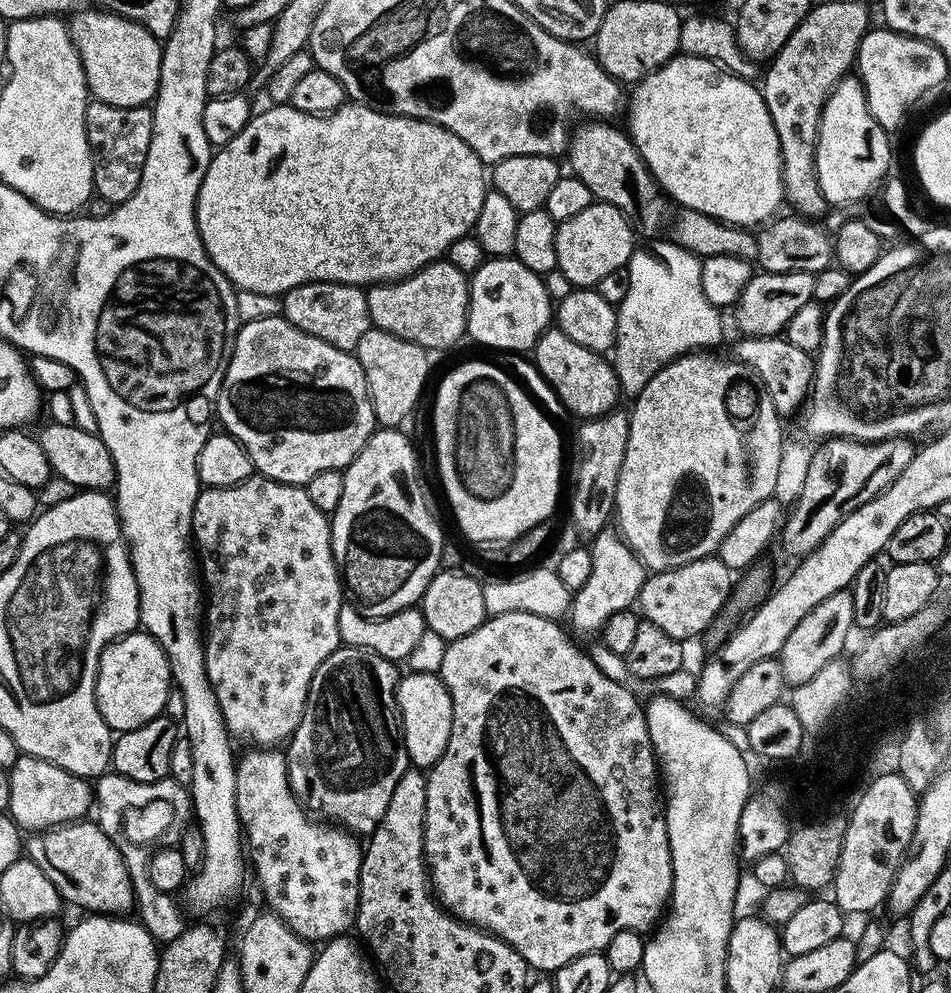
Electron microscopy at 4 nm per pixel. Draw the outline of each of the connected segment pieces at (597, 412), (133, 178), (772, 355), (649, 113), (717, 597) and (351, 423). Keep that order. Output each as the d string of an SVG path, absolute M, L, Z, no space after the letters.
M549 330L536 343L534 349L536 364L540 372L552 383L554 391L560 395L560 400L572 412L584 416L580 418L600 418L603 412L608 412L619 400L622 400L620 379L616 376L615 367L608 364L603 355L586 350L586 346L578 346L566 333L559 330Z
M92 102L88 105L88 117L86 126L88 127L88 141L92 147L92 158L96 162L96 190L95 195L100 196L108 203L108 206L124 204L138 190L142 182L142 174L146 166L146 158L150 154L150 142L154 138L154 118L153 109L145 106L142 108L119 108L109 104Z
M744 338L741 341L734 352L735 359L756 373L763 391L774 402L778 414L788 418L791 412L800 412L805 407L816 377L813 357L786 338Z
M677 55L675 60L671 60L670 63L665 64L663 68L652 73L645 80L641 80L639 84L631 89L632 105L629 108L627 105L626 108L626 116L628 112L626 128L636 144L636 149L640 152L640 157L644 159L644 165L651 170L652 176L656 179L657 184L664 189L665 193L677 205L679 205L678 203L681 204L679 206L681 209L690 212L701 212L710 218L721 220L723 224L731 224L737 228L756 230L767 225L777 215L775 212L780 207L785 207L786 197L784 194L784 163L782 162L778 130L774 130L774 118L770 118L770 110L764 101L763 91L757 85L755 88L752 83L751 79L734 76L731 72L724 71L720 65L709 60L703 60L697 56Z
M719 558L698 560L686 565L684 569L658 572L654 578L645 579L638 608L643 619L654 622L654 626L658 626L660 630L666 630L670 638L689 642L688 640L694 639L695 636L702 635L719 618L720 611L723 610L724 604L726 608L733 591L734 572Z
M283 315L250 321L241 327L220 391L218 420L224 423L223 431L248 450L253 469L263 479L297 486L307 486L326 470L344 472L359 458L378 428L360 359L298 330Z

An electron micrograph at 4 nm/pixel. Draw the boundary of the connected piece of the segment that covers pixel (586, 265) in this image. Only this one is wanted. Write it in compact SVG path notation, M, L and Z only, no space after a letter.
M593 202L590 210L582 210L578 218L570 218L558 227L556 249L560 263L559 275L564 275L577 289L595 289L602 278L614 274L614 270L628 267L638 247L635 235L637 233L632 221L618 209L603 202Z

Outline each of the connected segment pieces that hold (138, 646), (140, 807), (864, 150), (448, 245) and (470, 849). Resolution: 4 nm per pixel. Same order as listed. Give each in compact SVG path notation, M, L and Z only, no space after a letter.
M143 630L117 640L109 646L100 660L96 683L96 701L102 718L113 733L133 732L165 715L168 695L174 692L172 663L164 647Z
M105 774L99 777L98 783L94 788L94 800L98 805L98 812L100 808L100 817L98 817L98 823L103 832L106 833L110 837L110 839L114 842L114 846L124 855L124 864L127 867L128 873L131 876L132 880L132 888L135 891L136 898L136 910L138 914L139 921L142 922L144 927L147 929L150 935L155 939L155 941L159 944L169 944L176 941L181 937L182 933L187 931L188 924L184 922L184 918L182 916L182 910L179 904L175 901L176 898L167 892L162 892L158 890L156 886L154 886L154 882L150 879L150 870L149 863L154 855L154 853L162 848L175 848L177 845L183 841L186 835L186 829L184 827L188 824L188 816L190 820L190 792L189 789L182 787L177 780L173 780L171 778L167 780L159 780L158 782L154 782L153 784L139 784L138 782L134 782L133 780L127 780L124 776L118 776L115 774Z
M856 78L841 80L824 107L820 141L816 147L818 182L829 205L860 204L876 187L877 191L885 183L892 164L892 144L888 140L891 140L889 133L870 114L864 85Z
M355 102L349 103L338 111L326 116L311 116L305 112L300 112L297 108L291 106L272 106L269 112L253 115L252 120L233 141L230 141L224 148L219 149L212 157L212 165L206 174L206 178L202 182L202 190L200 191L200 201L196 204L196 221L200 227L200 236L204 239L204 249L212 256L214 263L228 275L229 280L241 293L253 292L254 295L283 297L290 290L294 290L303 284L355 284L357 286L379 286L382 284L391 284L401 280L407 280L409 276L415 276L424 268L429 268L432 264L443 261L445 257L451 253L453 246L464 237L473 235L478 218L482 214L482 206L484 199L490 191L490 180L486 175L486 165L478 158L478 154L474 154L474 150L470 150L470 146L466 146L466 142L462 142L462 138L458 138L453 132L447 132L445 128L440 128L436 124L427 124L425 120L408 120L404 116L393 116L387 111L375 112L375 107L365 106Z
M502 614L487 620L474 634L466 634L466 638L453 640L448 644L446 650L446 662L442 662L442 670L439 677L448 687L450 698L454 702L454 730L450 734L450 746L443 758L436 763L436 767L427 773L428 789L426 790L426 826L424 827L424 846L426 859L430 869L430 883L438 897L441 905L451 915L477 927L493 936L499 936L509 946L516 948L518 954L528 964L529 969L540 972L555 974L570 962L574 962L583 956L594 956L607 953L608 947L618 934L623 932L646 933L647 928L655 929L661 923L666 909L672 899L672 883L674 882L674 866L672 865L672 851L670 850L670 834L668 833L668 817L662 807L662 792L656 789L656 768L658 772L658 757L656 749L652 746L652 735L648 729L648 718L642 704L636 701L636 696L628 688L623 688L616 680L611 680L590 657L584 652L579 652L574 645L568 641L566 633L560 629L561 625L555 620L547 620L538 614Z

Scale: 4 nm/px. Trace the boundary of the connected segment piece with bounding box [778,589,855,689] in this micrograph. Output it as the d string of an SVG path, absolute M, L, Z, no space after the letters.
M851 589L840 591L816 607L791 634L778 658L783 667L785 683L791 689L796 689L812 682L825 666L845 655L843 652L854 629L855 606Z

